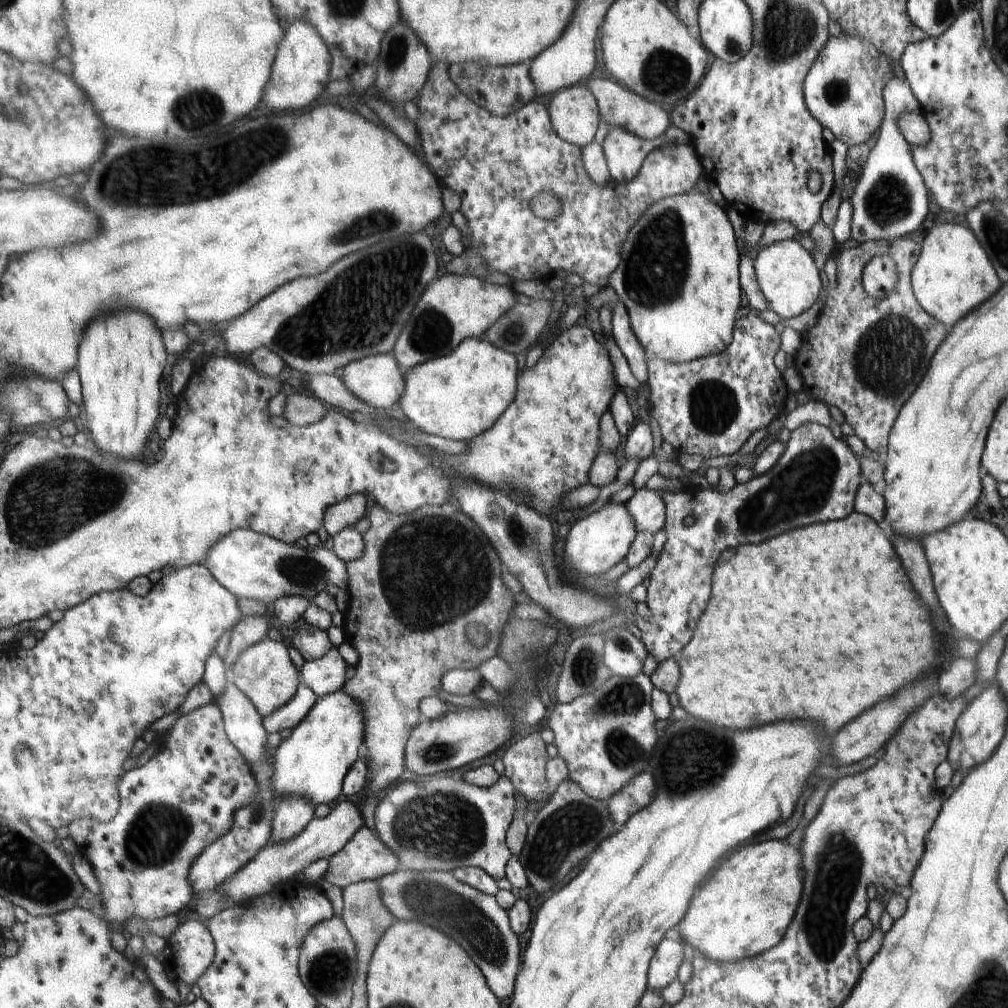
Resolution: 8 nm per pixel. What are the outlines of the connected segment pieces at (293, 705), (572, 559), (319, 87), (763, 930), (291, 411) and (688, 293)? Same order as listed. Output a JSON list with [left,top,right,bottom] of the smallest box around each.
[[264,682,317,734],[564,502,639,576],[263,21,332,113],[675,840,803,963],[283,390,328,426],[609,188,742,364]]

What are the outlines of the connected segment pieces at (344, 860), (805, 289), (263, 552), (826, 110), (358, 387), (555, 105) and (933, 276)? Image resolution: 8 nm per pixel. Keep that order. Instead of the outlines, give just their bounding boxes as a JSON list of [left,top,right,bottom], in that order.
[[310,827,400,889],[753,239,822,318],[204,529,349,604],[805,32,900,147],[341,353,405,410],[550,84,600,147],[912,218,1002,328]]

